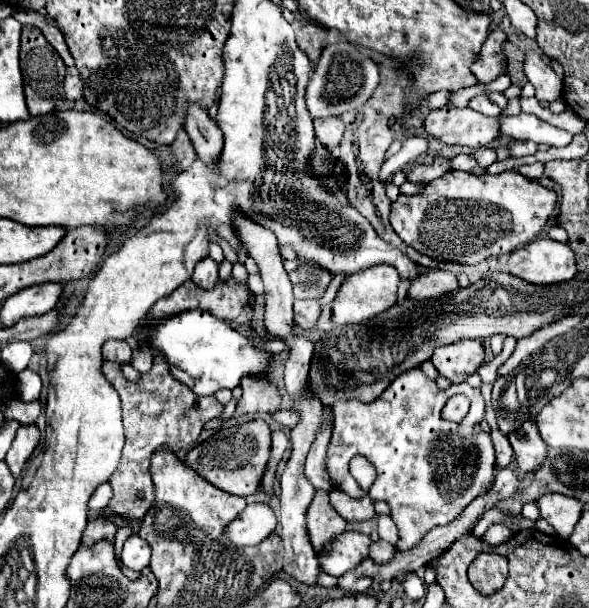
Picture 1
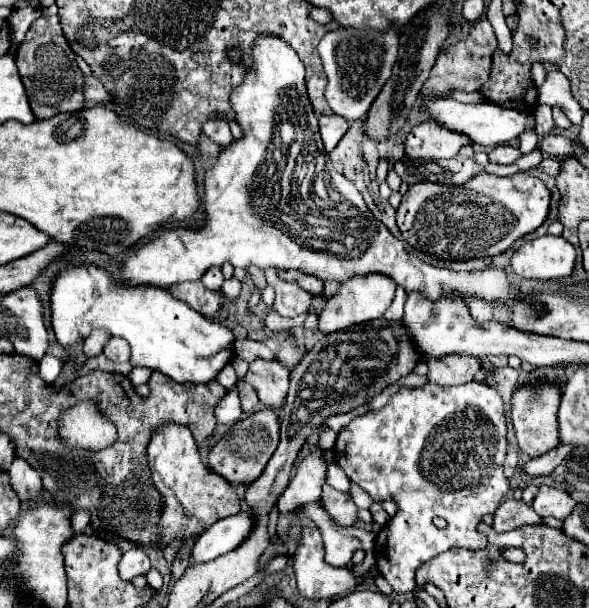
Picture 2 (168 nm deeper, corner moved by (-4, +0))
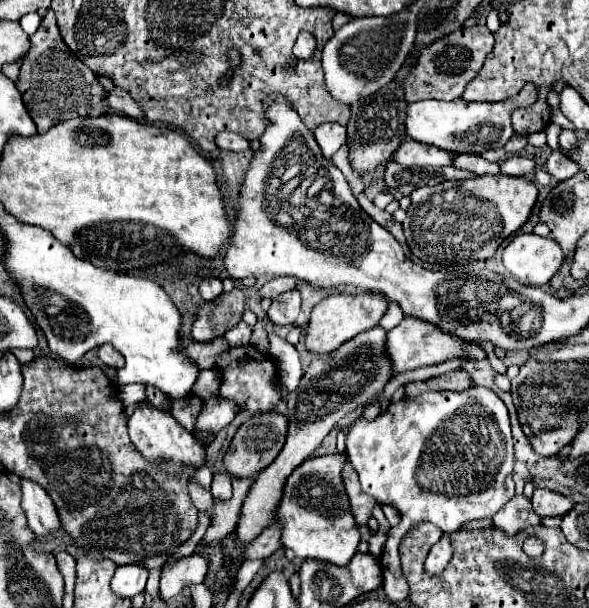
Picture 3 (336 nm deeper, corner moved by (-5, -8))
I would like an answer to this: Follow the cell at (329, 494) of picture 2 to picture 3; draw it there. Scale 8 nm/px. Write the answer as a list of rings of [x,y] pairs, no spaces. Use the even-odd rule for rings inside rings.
[[[346,458],[344,468],[342,468],[342,478],[344,478],[344,486],[346,486],[346,492],[348,492],[350,506],[352,506],[352,510],[354,510],[356,522],[358,522],[358,524],[366,524],[368,518],[372,516],[372,508],[374,508],[378,502],[360,488],[358,474],[356,474],[356,470],[352,468],[352,464],[350,464],[348,458]]]

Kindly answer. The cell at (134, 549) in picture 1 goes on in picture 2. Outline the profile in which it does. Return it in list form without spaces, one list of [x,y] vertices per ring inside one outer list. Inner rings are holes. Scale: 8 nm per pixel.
[[[139,546],[131,548],[129,552],[125,552],[121,562],[119,562],[119,574],[121,574],[123,580],[131,580],[131,578],[135,578],[139,574],[147,574],[149,568],[151,568],[149,556]]]

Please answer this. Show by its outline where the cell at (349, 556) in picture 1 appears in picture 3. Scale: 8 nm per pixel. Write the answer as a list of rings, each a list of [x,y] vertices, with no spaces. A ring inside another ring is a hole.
[[[342,454],[308,458],[292,470],[284,484],[282,500],[276,508],[276,522],[282,524],[282,546],[294,550],[298,558],[316,558],[346,566],[356,554],[360,530],[342,484],[342,466]]]

